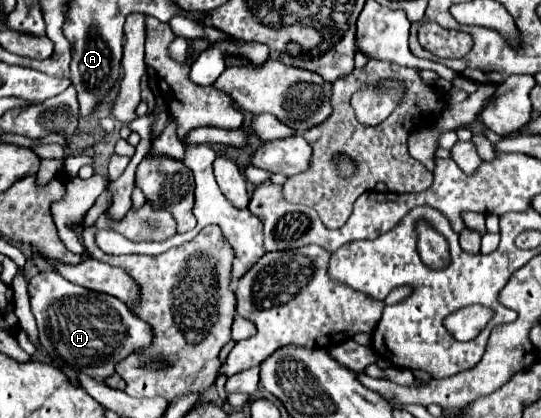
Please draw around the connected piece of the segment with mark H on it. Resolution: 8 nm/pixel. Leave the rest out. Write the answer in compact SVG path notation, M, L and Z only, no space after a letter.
M39 272L31 278L29 298L41 346L51 356L53 364L63 370L75 370L95 380L105 380L109 374L115 374L117 362L153 344L151 326L137 318L127 306L109 294L99 294L67 282L57 272Z

